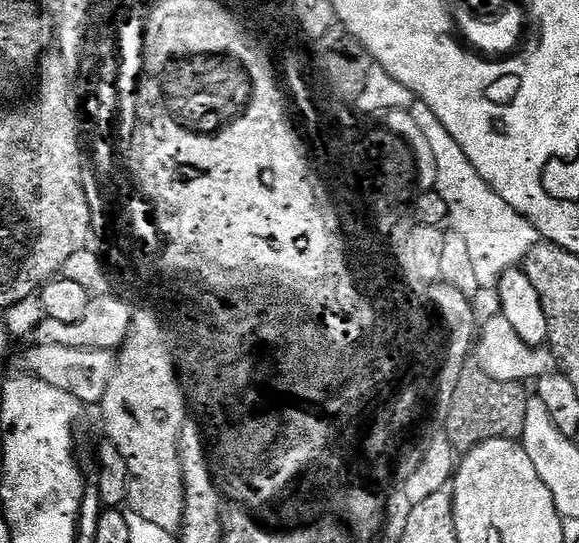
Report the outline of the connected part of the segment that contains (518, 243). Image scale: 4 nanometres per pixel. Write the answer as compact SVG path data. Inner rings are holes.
M417 101L411 106L410 112L433 153L433 161L437 164L435 190L445 197L445 205L449 205L449 223L454 234L460 235L469 249L469 261L473 261L477 285L484 292L494 292L503 274L516 270L528 253L541 242L540 233L483 180L477 169L473 169L473 161L465 157L465 149L453 141L449 129L441 125L437 113L433 113L429 105Z

